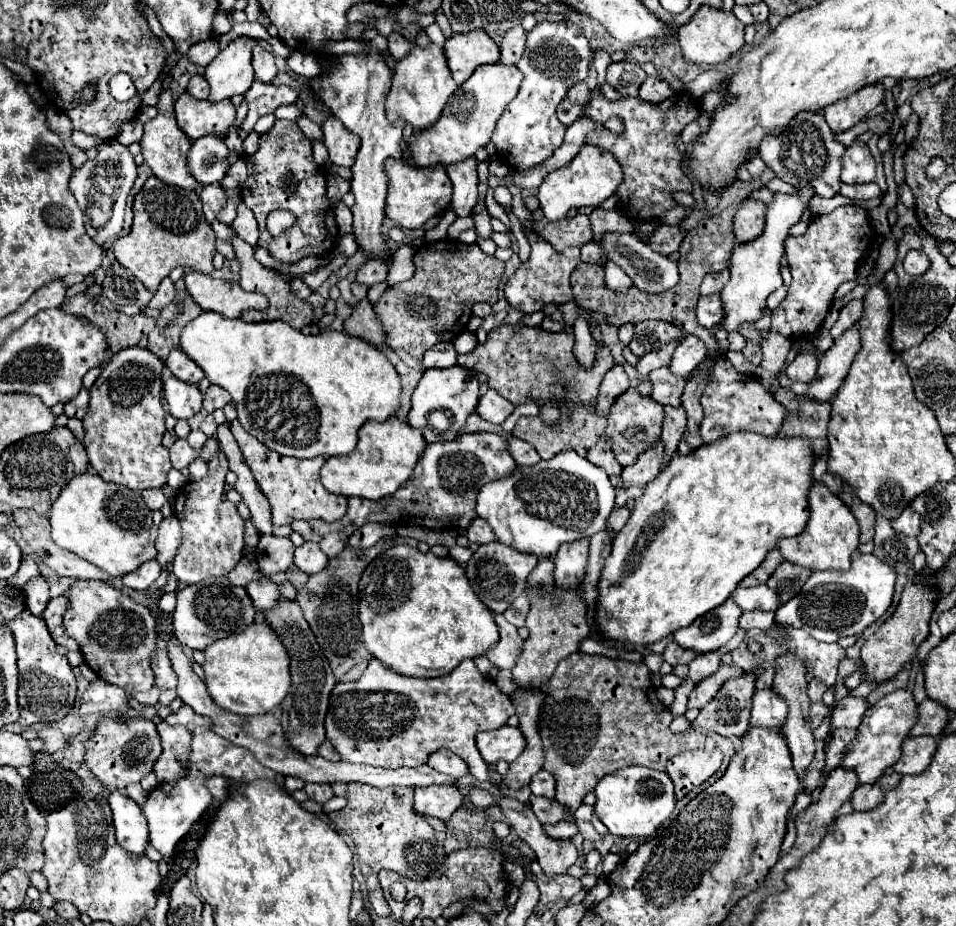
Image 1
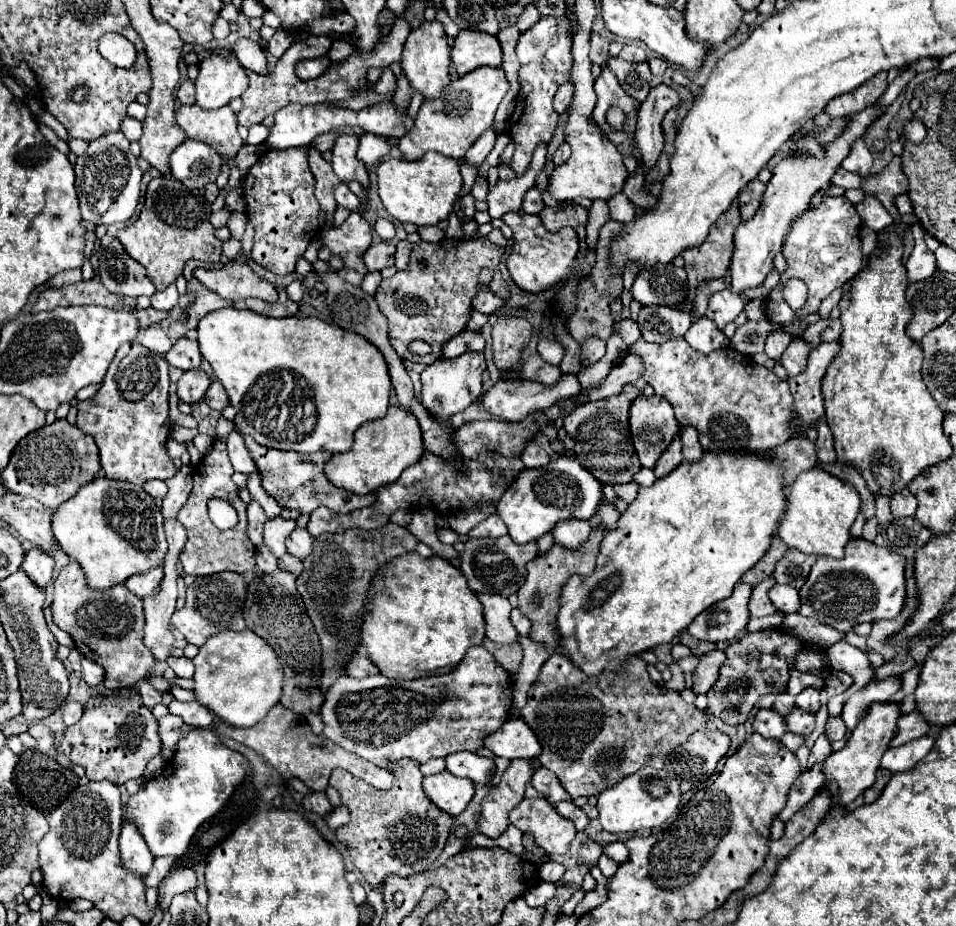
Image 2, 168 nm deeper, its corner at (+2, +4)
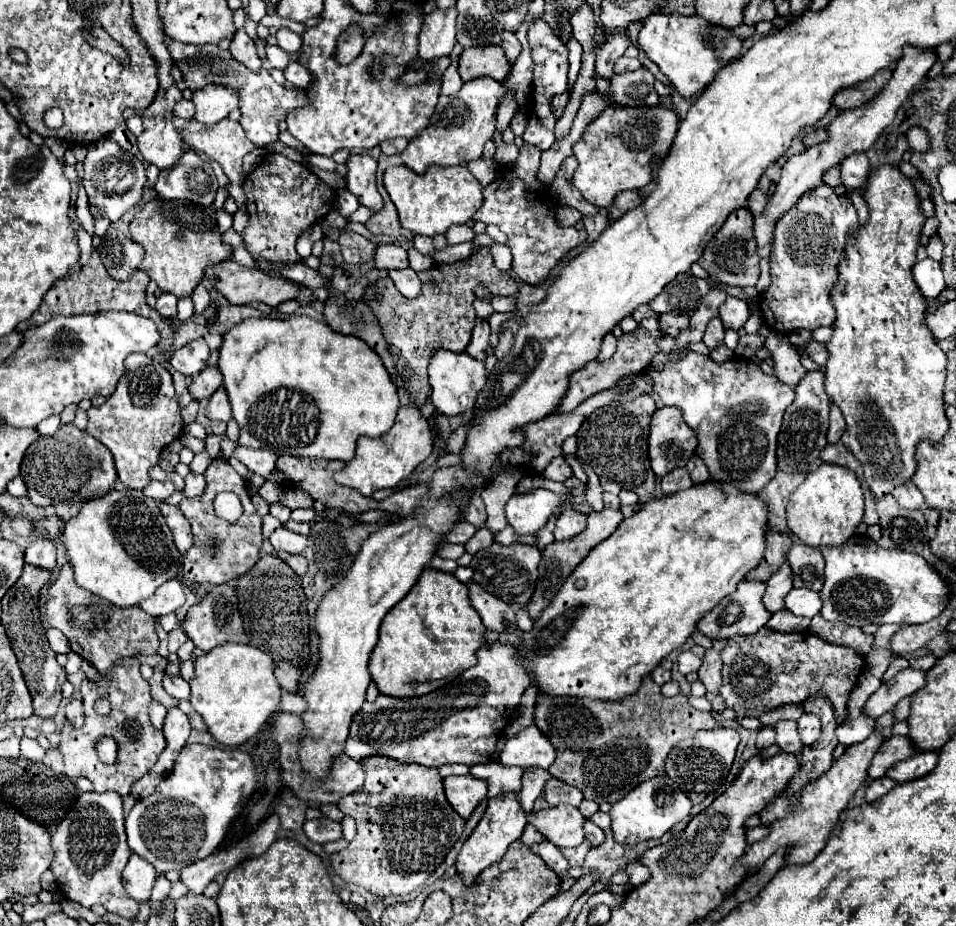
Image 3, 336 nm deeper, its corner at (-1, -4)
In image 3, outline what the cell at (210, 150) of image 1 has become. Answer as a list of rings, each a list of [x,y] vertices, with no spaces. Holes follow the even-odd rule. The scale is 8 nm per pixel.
[[[184,151],[174,167],[160,171],[154,189],[160,199],[188,199],[200,205],[212,205],[218,183],[210,163],[196,151]]]

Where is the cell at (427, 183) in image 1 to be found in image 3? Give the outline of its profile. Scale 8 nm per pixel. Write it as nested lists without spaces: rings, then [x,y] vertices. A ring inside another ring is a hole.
[[[398,165],[398,167],[388,167],[384,171],[384,187],[392,199],[392,203],[396,205],[398,217],[400,217],[400,225],[416,235],[426,235],[426,237],[434,237],[436,233],[446,233],[452,225],[464,225],[472,219],[472,215],[478,211],[478,205],[482,205],[482,187],[476,181],[476,177],[466,169],[466,167],[442,167],[442,165],[430,165],[426,173],[418,175],[412,169],[408,169],[406,165]]]

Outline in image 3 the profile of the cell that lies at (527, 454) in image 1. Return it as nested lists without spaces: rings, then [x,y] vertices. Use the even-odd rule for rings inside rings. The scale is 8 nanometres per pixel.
[[[554,457],[550,465],[544,469],[544,477],[552,481],[566,481],[572,475],[570,465],[564,461],[564,457]]]

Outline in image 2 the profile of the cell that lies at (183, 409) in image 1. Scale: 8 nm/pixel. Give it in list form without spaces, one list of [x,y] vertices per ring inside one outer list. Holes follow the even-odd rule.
[[[203,369],[185,371],[183,377],[177,381],[179,399],[189,403],[189,405],[195,405],[197,401],[203,399],[209,385],[211,385],[211,377],[207,373],[203,373]]]

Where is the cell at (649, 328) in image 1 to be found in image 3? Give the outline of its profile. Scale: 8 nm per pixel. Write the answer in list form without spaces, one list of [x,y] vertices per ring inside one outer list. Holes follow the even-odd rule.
[[[662,313],[658,315],[658,323],[660,323],[660,331],[666,335],[676,337],[680,331],[684,331],[688,327],[688,317],[686,315],[674,315],[674,313]]]

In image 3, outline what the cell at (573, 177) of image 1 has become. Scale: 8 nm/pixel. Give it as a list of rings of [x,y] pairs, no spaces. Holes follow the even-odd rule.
[[[624,107],[604,109],[586,125],[580,141],[572,147],[578,159],[574,187],[582,197],[598,207],[610,207],[620,191],[642,189],[650,183],[652,157],[664,157],[678,129],[678,115],[664,107]]]

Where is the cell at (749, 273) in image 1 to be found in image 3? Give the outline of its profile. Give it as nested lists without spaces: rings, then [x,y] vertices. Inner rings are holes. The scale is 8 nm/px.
[[[906,49],[906,53],[902,55],[902,61],[898,61],[890,83],[886,85],[886,89],[882,91],[882,95],[878,95],[870,105],[862,105],[862,109],[850,109],[846,113],[840,113],[830,125],[828,125],[828,141],[814,145],[810,149],[806,149],[800,155],[792,155],[784,167],[782,167],[782,177],[776,183],[776,191],[768,197],[766,209],[762,211],[760,217],[754,219],[754,239],[758,243],[758,247],[768,247],[774,243],[774,229],[776,223],[782,219],[782,215],[792,209],[798,199],[810,191],[816,189],[820,185],[824,185],[822,175],[830,169],[830,167],[838,167],[842,163],[842,159],[846,159],[852,153],[860,153],[860,151],[868,151],[876,139],[892,125],[896,111],[900,109],[900,105],[904,103],[904,99],[910,97],[912,89],[916,83],[920,83],[924,79],[924,75],[928,73],[928,69],[936,63],[936,53],[918,53],[918,49]]]

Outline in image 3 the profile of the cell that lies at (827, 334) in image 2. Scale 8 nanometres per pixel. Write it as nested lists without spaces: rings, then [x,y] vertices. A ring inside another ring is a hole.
[[[810,341],[808,347],[806,347],[806,353],[808,353],[820,367],[824,367],[826,361],[828,361],[828,349],[826,349],[826,343]]]

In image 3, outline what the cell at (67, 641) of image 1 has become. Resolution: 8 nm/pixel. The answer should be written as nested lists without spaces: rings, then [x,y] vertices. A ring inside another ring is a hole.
[[[50,627],[50,629],[46,631],[46,637],[48,637],[48,643],[50,643],[50,647],[52,647],[56,653],[70,653],[68,639],[66,639],[66,635],[62,635],[58,629]]]

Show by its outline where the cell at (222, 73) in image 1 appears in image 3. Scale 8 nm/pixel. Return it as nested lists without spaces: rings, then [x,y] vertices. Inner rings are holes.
[[[206,85],[198,91],[194,91],[192,97],[196,105],[196,115],[194,119],[204,123],[204,125],[214,125],[228,117],[232,109],[238,109],[240,97],[234,87],[228,85]]]

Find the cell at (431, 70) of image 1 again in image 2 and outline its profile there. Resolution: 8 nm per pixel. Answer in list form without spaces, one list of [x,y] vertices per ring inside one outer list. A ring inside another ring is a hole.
[[[433,19],[433,21],[423,21],[417,29],[411,29],[405,49],[403,49],[403,57],[401,57],[401,67],[411,83],[411,87],[421,93],[425,99],[429,97],[439,97],[443,87],[451,83],[451,75],[449,75],[449,43],[447,43],[447,35],[445,29],[441,25],[441,21]]]

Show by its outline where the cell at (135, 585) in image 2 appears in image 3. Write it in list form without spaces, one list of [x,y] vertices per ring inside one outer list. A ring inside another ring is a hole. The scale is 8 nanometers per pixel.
[[[170,579],[164,585],[160,585],[152,597],[140,601],[140,607],[150,615],[160,617],[178,611],[184,605],[184,601],[186,597],[184,597],[182,583],[178,579]]]

